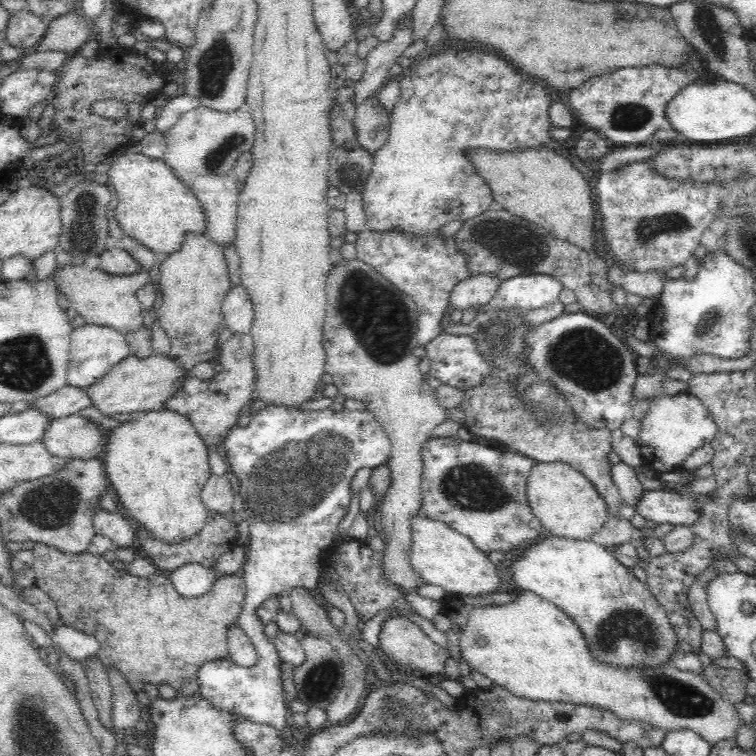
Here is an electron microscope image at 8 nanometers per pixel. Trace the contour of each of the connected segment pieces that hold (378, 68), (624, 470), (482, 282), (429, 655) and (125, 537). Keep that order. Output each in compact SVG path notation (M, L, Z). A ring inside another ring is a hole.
M411 14L400 20L398 32L390 42L384 42L374 47L367 55L365 69L362 78L352 85L353 96L350 99L350 106L357 107L366 98L375 96L377 91L394 77L390 75L390 68L398 62L402 51L412 44L411 28L409 22Z
M619 461L611 464L610 471L610 477L612 477L622 500L620 508L625 506L633 508L638 502L639 496L644 492L644 487L634 472L634 467Z
M478 274L461 280L449 296L450 310L463 311L470 306L483 306L494 296L502 280L491 274Z
M390 616L384 620L380 632L378 632L381 658L386 663L394 664L396 670L409 674L422 675L424 677L444 672L444 661L450 657L446 647L436 644L429 636L426 636L418 625L400 616Z
M96 509L91 516L95 534L102 534L114 541L115 548L128 546L134 538L134 525L118 510Z

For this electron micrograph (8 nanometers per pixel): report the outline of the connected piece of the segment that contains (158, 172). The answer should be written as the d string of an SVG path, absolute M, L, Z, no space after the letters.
M129 149L114 157L107 174L111 181L111 188L119 198L116 208L110 214L118 222L122 236L133 238L138 244L149 248L157 257L162 258L180 248L187 232L204 233L205 214L199 200L183 182L176 178L172 169L168 168L161 158L148 158L140 151Z

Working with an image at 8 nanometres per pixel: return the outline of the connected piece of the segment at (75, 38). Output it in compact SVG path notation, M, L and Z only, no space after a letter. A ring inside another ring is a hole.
M77 9L66 12L50 21L44 36L35 44L34 50L36 52L55 50L70 55L79 51L91 38L92 23L76 11Z

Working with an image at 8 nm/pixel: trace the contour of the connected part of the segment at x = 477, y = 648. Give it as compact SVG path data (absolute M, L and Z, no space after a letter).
M520 592L516 600L504 606L477 606L470 611L467 626L459 633L461 656L488 677L513 695L537 701L563 702L566 704L588 704L600 710L607 710L626 722L643 722L664 732L688 729L703 738L710 746L722 740L736 741L744 719L732 702L726 700L700 673L680 670L672 663L622 667L600 661L592 655L586 644L584 633L576 622L562 612L556 604L536 596L532 592Z

